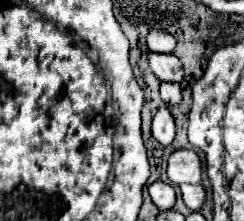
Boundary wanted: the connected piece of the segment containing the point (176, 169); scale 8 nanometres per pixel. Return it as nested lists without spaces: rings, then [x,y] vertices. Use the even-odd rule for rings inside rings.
[[[176,150],[168,158],[170,184],[200,184],[202,162],[194,150]]]

